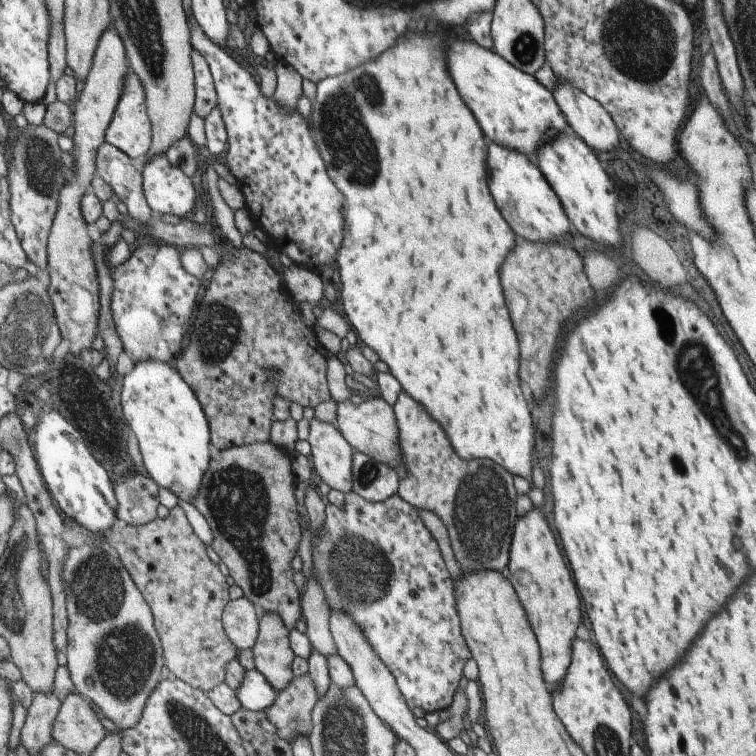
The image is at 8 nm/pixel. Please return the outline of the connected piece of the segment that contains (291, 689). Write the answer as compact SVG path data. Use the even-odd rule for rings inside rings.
M305 674L293 677L263 712L279 738L290 744L295 738L309 735L312 726L310 713L317 702L318 696Z

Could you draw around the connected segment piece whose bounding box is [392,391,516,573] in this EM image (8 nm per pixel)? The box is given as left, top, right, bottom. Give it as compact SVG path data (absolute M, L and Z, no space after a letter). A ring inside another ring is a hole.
M399 392L392 408L402 465L397 495L411 507L427 510L439 518L447 532L456 564L463 573L479 572L479 570L501 572L507 566L507 550L509 550L509 540L511 540L511 532L515 524L516 493L511 474L487 458L483 460L479 458L471 462L457 460L455 454L451 452L447 438L443 436L443 430L435 426L433 420L423 412L423 408L415 404L415 400L409 400L405 392Z

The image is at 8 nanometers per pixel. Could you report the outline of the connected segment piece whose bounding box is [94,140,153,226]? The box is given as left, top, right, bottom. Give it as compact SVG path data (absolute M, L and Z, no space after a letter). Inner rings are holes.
M104 140L103 144L97 148L97 154L95 154L94 175L99 176L103 182L109 184L112 192L114 192L119 201L123 202L123 206L127 208L126 215L129 218L137 220L141 226L149 224L149 216L152 216L153 212L147 206L143 194L141 174L131 165L130 158L124 152L121 152L121 150Z

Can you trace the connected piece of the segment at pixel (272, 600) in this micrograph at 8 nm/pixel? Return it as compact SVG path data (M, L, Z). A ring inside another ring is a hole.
M269 440L230 447L220 452L219 458L210 459L202 475L197 493L190 504L207 521L213 540L211 549L217 554L225 575L242 591L242 598L259 605L263 611L276 613L283 627L289 632L300 619L301 592L292 582L290 561L296 554L300 541L299 516L294 498L294 476L290 470L289 453L275 447Z

